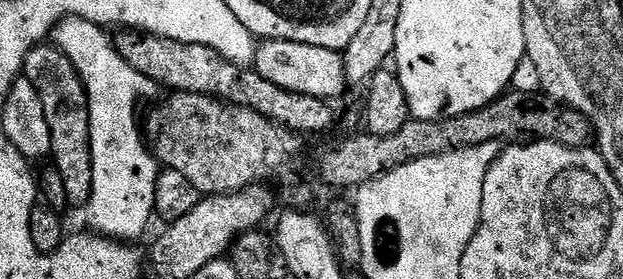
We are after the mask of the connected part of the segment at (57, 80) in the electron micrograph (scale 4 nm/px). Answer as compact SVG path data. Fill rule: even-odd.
M43 42L26 56L24 76L37 83L48 118L48 130L52 130L53 167L61 169L64 187L71 205L85 206L92 194L92 150L90 149L90 103L84 82L72 66L70 59L50 42Z

